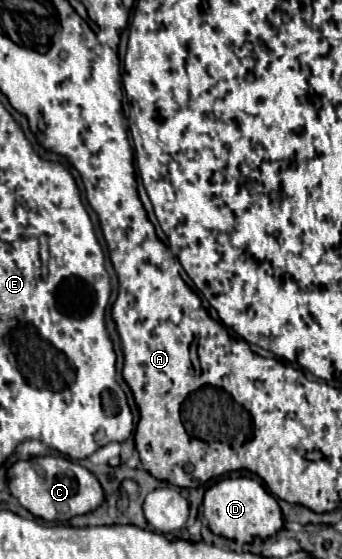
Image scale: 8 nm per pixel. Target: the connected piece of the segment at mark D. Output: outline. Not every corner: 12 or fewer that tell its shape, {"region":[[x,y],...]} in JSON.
{"region":[[224,478],[204,494],[214,534],[264,540],[284,524],[256,478]]}

